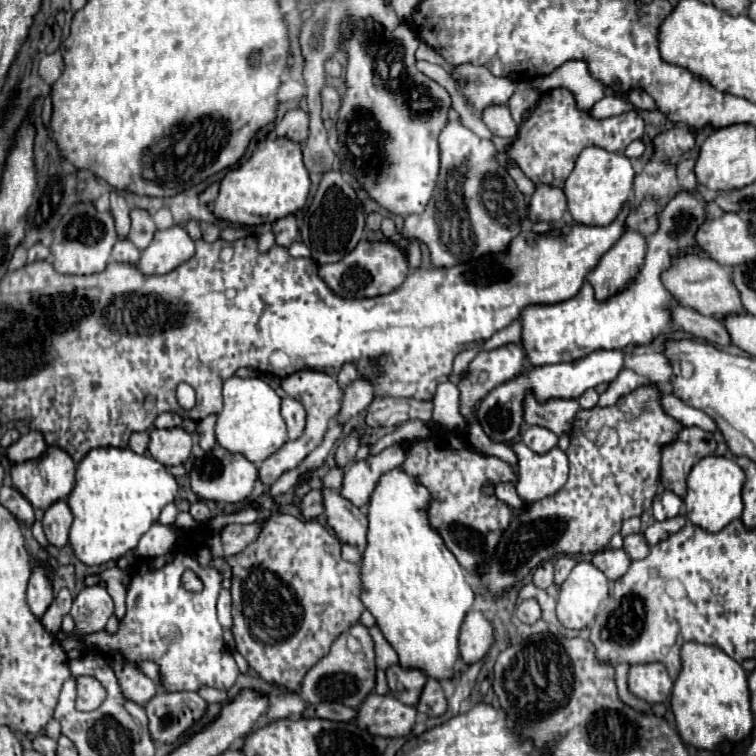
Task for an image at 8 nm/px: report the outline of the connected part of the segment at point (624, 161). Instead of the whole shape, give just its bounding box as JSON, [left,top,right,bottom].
[564,147,634,227]

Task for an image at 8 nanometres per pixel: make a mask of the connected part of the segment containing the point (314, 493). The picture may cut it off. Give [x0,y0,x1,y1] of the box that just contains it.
[302,489,324,519]

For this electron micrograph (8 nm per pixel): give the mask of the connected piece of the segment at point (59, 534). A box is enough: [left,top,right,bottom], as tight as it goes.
[42,501,72,549]

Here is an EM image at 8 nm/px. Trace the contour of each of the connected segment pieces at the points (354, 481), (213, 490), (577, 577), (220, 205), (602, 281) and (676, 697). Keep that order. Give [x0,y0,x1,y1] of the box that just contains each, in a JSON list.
[[342,443,406,507],[188,445,258,503],[556,561,606,629],[212,137,310,225],[588,231,644,301],[672,641,754,751]]

